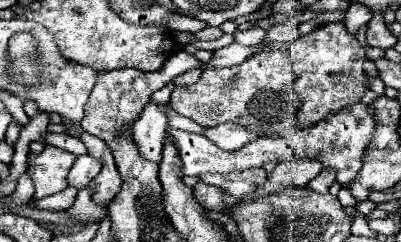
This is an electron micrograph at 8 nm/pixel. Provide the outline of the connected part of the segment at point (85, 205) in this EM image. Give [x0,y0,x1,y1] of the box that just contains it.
[68,188,107,223]

